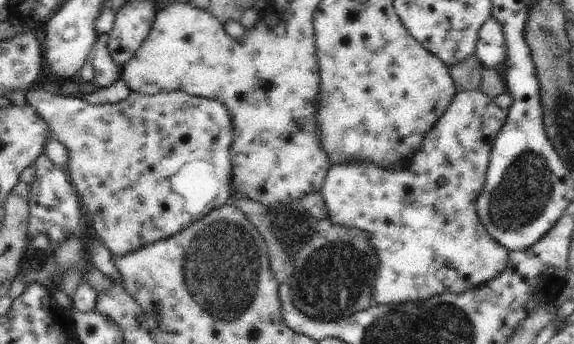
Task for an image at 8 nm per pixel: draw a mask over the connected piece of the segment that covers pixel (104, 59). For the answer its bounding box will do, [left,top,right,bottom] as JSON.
[92,34,121,89]

